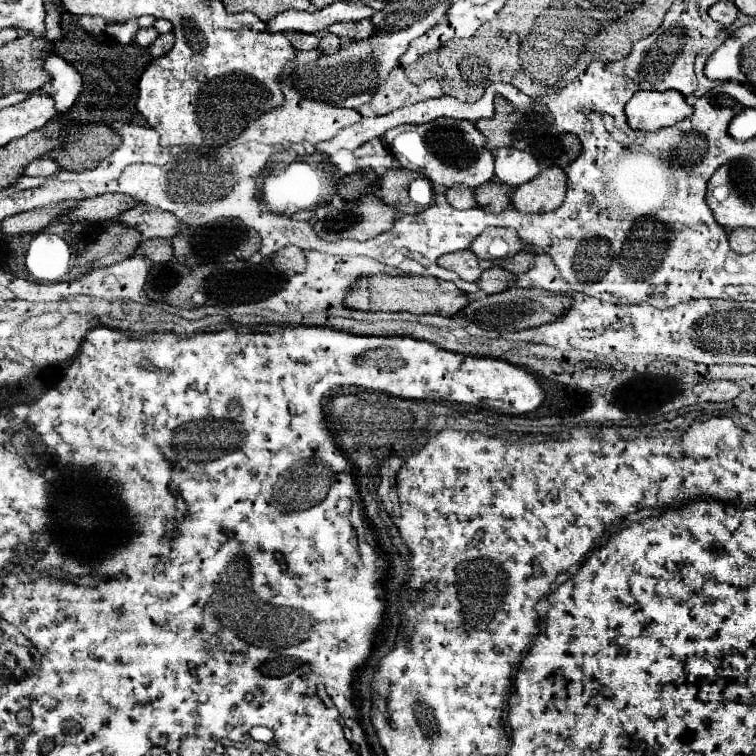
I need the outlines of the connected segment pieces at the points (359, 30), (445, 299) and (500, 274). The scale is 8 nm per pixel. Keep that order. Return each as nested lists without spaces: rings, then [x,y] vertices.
[[[359,20],[359,22],[341,22],[333,24],[327,32],[337,34],[337,36],[347,36],[347,38],[367,38],[373,34],[373,24],[369,20]]]
[[[375,274],[361,278],[349,292],[345,306],[357,310],[385,310],[385,312],[411,312],[411,314],[439,314],[457,316],[469,304],[469,296],[453,282],[443,282],[431,276],[389,276]]]
[[[493,266],[481,274],[479,286],[487,294],[497,294],[497,292],[503,292],[503,290],[515,286],[515,274],[507,272],[501,266]]]

